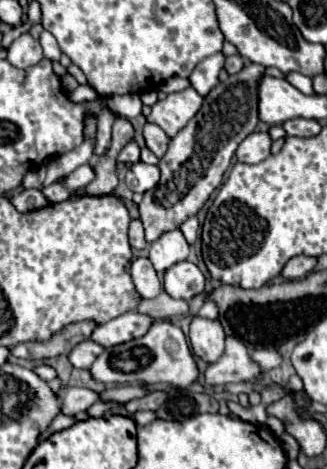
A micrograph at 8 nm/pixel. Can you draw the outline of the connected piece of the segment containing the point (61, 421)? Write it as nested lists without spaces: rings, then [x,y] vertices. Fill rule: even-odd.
[[[60,413],[54,421],[52,421],[52,427],[48,427],[48,431],[44,431],[44,435],[40,435],[40,441],[44,441],[46,437],[50,437],[54,431],[62,431],[62,429],[66,429],[66,427],[70,427],[70,425],[74,425],[76,423],[76,417],[74,415],[64,415],[64,413]]]

